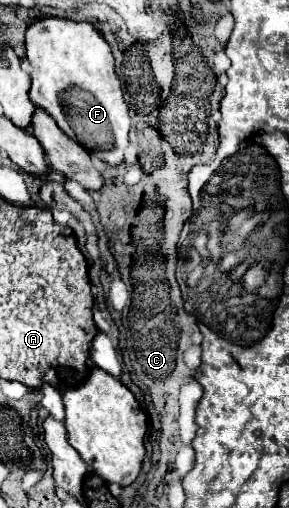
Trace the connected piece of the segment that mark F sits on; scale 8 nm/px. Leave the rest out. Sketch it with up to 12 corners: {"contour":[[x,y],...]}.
{"contour":[[90,23],[26,31],[30,101],[112,167],[130,145],[114,57]]}

